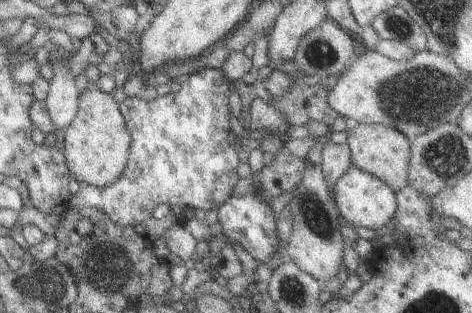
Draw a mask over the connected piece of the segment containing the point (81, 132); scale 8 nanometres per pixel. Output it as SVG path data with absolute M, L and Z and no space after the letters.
M89 85L80 93L75 116L64 130L62 155L70 177L80 184L110 185L125 168L130 136L110 93Z

